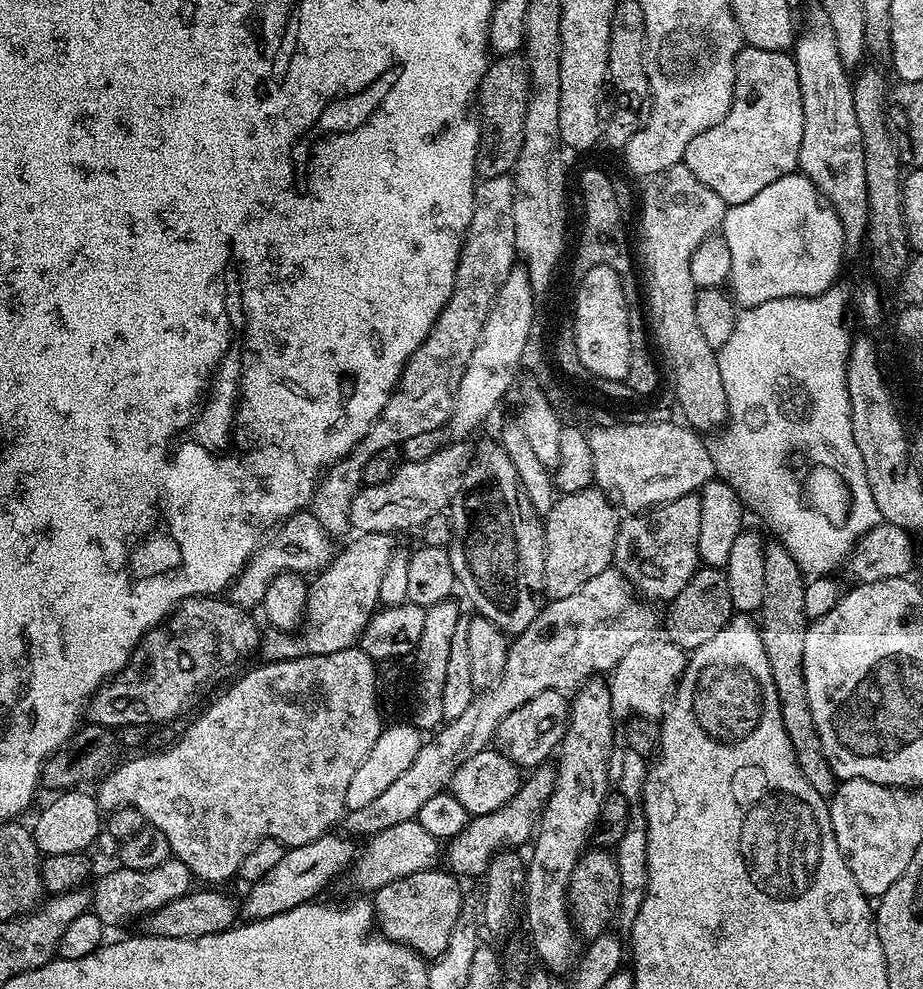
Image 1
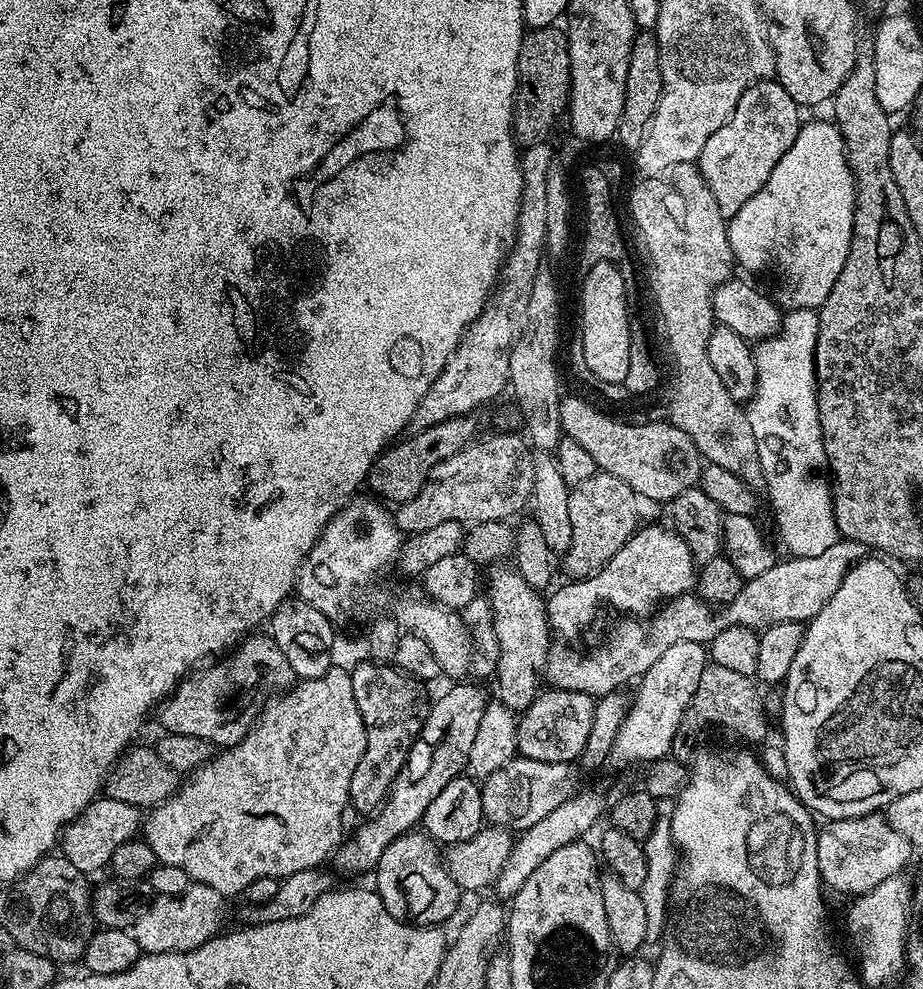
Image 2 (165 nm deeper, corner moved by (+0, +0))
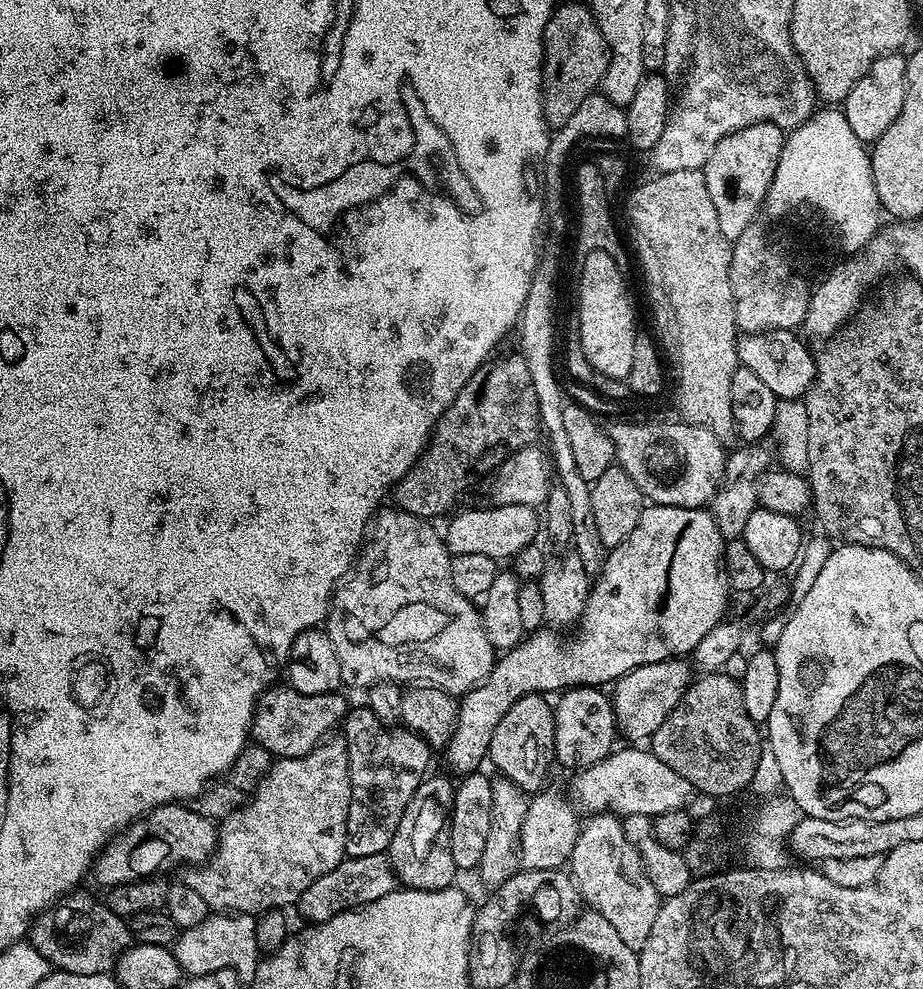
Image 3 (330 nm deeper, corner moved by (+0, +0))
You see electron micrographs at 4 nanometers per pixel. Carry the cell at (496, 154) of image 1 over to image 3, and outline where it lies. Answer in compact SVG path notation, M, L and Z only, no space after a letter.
M561 3L544 31L544 121L549 129L563 126L587 96L601 87L608 65L608 43L600 32L591 7Z

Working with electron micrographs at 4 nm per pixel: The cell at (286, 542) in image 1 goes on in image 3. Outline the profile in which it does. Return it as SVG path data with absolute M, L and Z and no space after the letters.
M381 511L375 517L350 579L337 587L328 608L326 631L334 642L334 654L338 654L341 681L362 690L384 681L399 686L431 686L459 698L479 686L498 659L490 638L486 638L484 617L481 609L458 594L454 586L452 556L445 537L439 536L423 516L391 511Z

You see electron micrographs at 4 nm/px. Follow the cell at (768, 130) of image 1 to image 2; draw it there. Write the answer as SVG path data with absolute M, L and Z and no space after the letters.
M760 80L750 85L742 98L738 98L738 106L734 106L734 114L727 124L706 138L698 167L725 218L738 214L738 210L742 210L742 206L746 206L762 186L766 186L766 178L774 174L774 166L778 166L782 154L786 154L786 150L794 146L794 138L798 138L802 127L800 112L801 105L786 94L779 80Z

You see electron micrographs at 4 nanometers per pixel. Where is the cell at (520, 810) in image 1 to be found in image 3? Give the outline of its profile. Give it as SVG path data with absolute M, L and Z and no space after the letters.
M684 658L663 660L646 666L638 666L615 681L610 692L612 709L616 715L619 735L624 736L629 745L640 746L651 741L652 735L666 722L666 718L678 706L678 702L688 690L694 679L693 669L688 669L689 661Z

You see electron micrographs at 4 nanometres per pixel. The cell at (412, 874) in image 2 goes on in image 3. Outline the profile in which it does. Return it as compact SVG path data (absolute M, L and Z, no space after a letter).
M429 775L418 786L415 798L406 806L402 814L402 822L398 822L398 830L390 842L386 853L392 869L396 872L396 879L405 888L417 888L418 890L442 890L453 887L452 880L458 875L458 869L454 862L454 854L450 854L450 830L448 821L450 819L449 805L456 796L453 781L448 781L444 776Z

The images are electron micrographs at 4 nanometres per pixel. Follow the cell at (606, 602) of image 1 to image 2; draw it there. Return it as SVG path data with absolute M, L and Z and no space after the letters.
M840 538L823 554L814 554L814 558L792 556L787 558L788 560L781 559L770 570L766 570L766 574L758 574L758 578L745 580L742 590L738 590L738 598L734 598L734 602L723 605L719 610L705 604L696 594L675 596L670 606L657 607L647 618L620 618L616 629L608 636L608 644L594 649L593 652L571 652L568 649L571 647L568 646L553 647L549 651L548 661L542 673L543 679L553 688L581 692L587 696L599 698L611 692L621 691L628 686L624 684L631 685L639 681L640 677L646 674L646 670L650 670L650 666L654 666L658 658L662 658L663 652L670 650L670 646L674 646L674 642L698 642L708 646L711 645L714 637L722 634L722 630L730 626L763 630L778 622L810 621L818 615L822 606L826 606L826 602L830 602L830 598L834 598L834 590L842 586L842 578L846 578L848 571L865 559L865 556L866 549L863 544Z

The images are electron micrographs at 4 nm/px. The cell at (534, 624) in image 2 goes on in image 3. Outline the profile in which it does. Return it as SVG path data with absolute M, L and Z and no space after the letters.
M535 692L526 694L502 714L498 726L494 726L494 738L490 738L487 759L497 768L503 779L514 782L523 792L536 794L545 787L544 779L548 776L548 767L553 767L556 751L554 750L554 722L556 714L553 705L548 704L547 695Z

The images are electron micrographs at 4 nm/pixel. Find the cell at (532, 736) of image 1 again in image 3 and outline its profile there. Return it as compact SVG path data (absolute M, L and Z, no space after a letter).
M596 686L570 688L559 693L555 701L554 711L554 757L557 765L579 770L589 768L614 751L615 740L618 740L616 715L612 709L612 701L607 691Z

